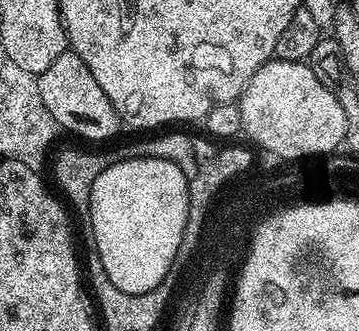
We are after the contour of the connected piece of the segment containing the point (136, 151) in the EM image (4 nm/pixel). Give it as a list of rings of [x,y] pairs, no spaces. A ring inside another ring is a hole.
[[[175,128],[170,132],[159,132],[154,136],[143,136],[140,142],[131,142],[127,147],[119,146],[116,150],[103,150],[107,148],[87,148],[91,150],[63,150],[55,158],[55,182],[59,185],[58,193],[69,203],[70,209],[83,210],[83,212],[91,209],[91,185],[93,180],[97,180],[97,176],[101,176],[101,172],[105,172],[105,168],[109,168],[113,164],[117,164],[126,158],[156,158],[157,160],[169,160],[169,164],[177,164],[177,168],[181,168],[181,172],[188,179],[194,176],[197,171],[196,153],[193,152],[193,144],[191,143],[192,135],[182,134],[182,129]]]

